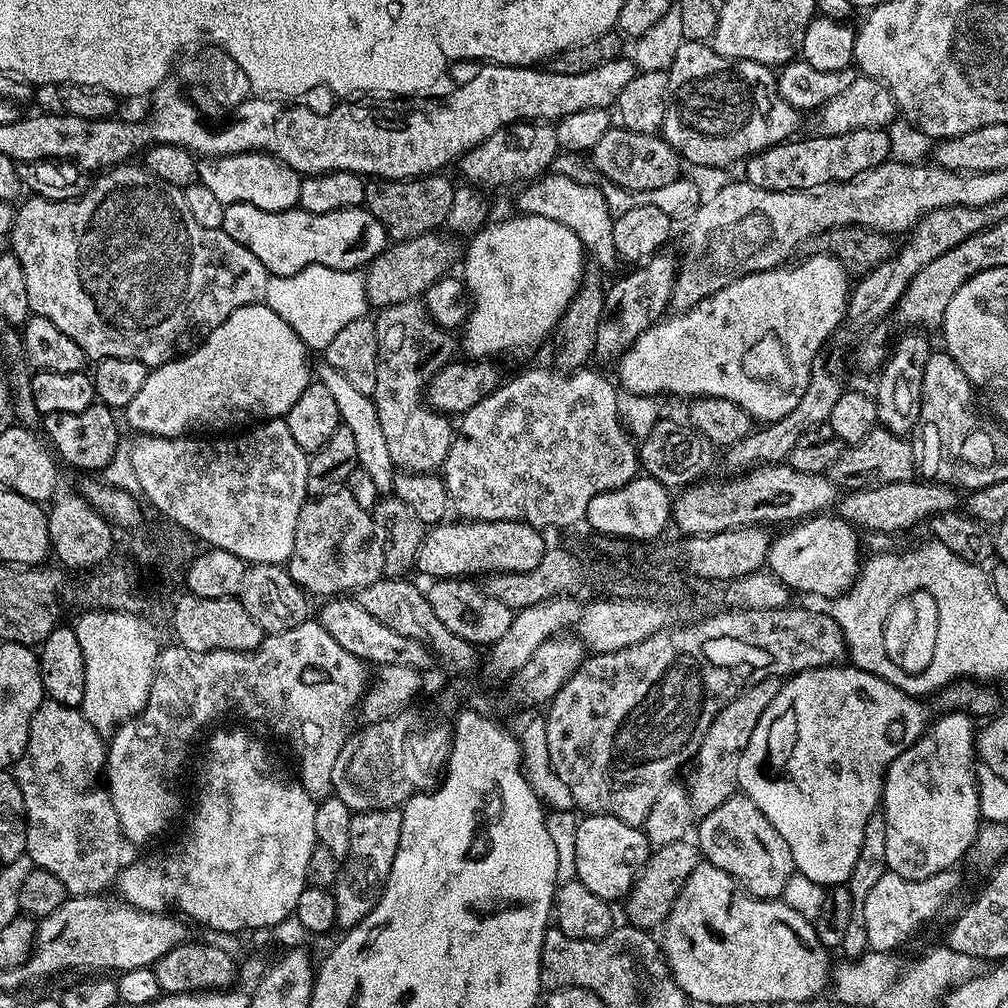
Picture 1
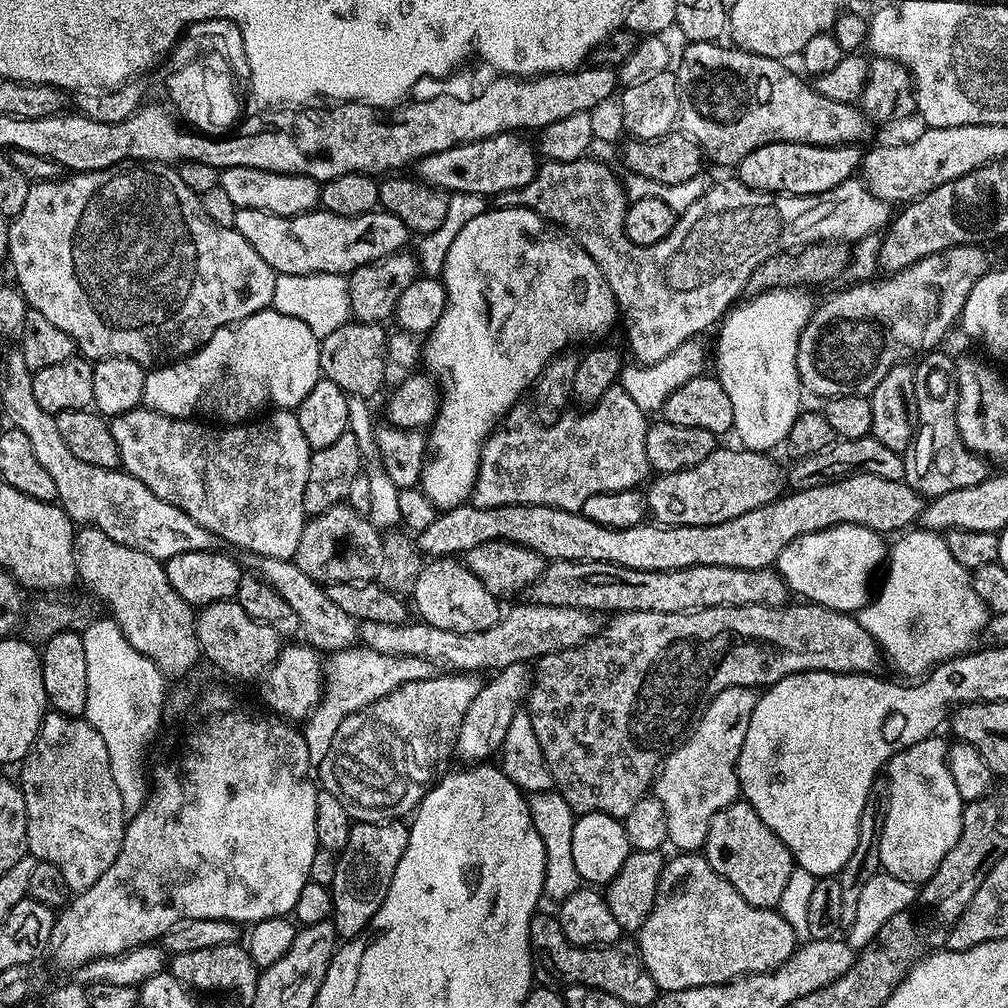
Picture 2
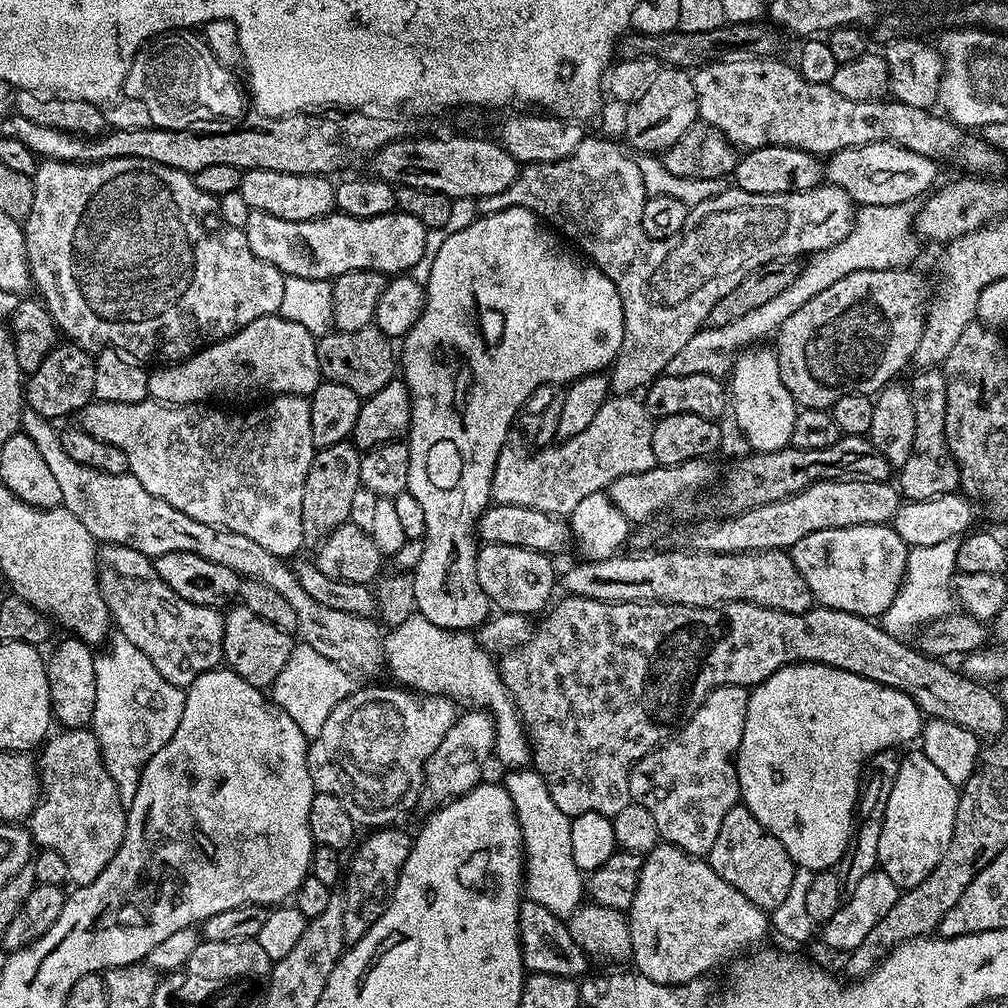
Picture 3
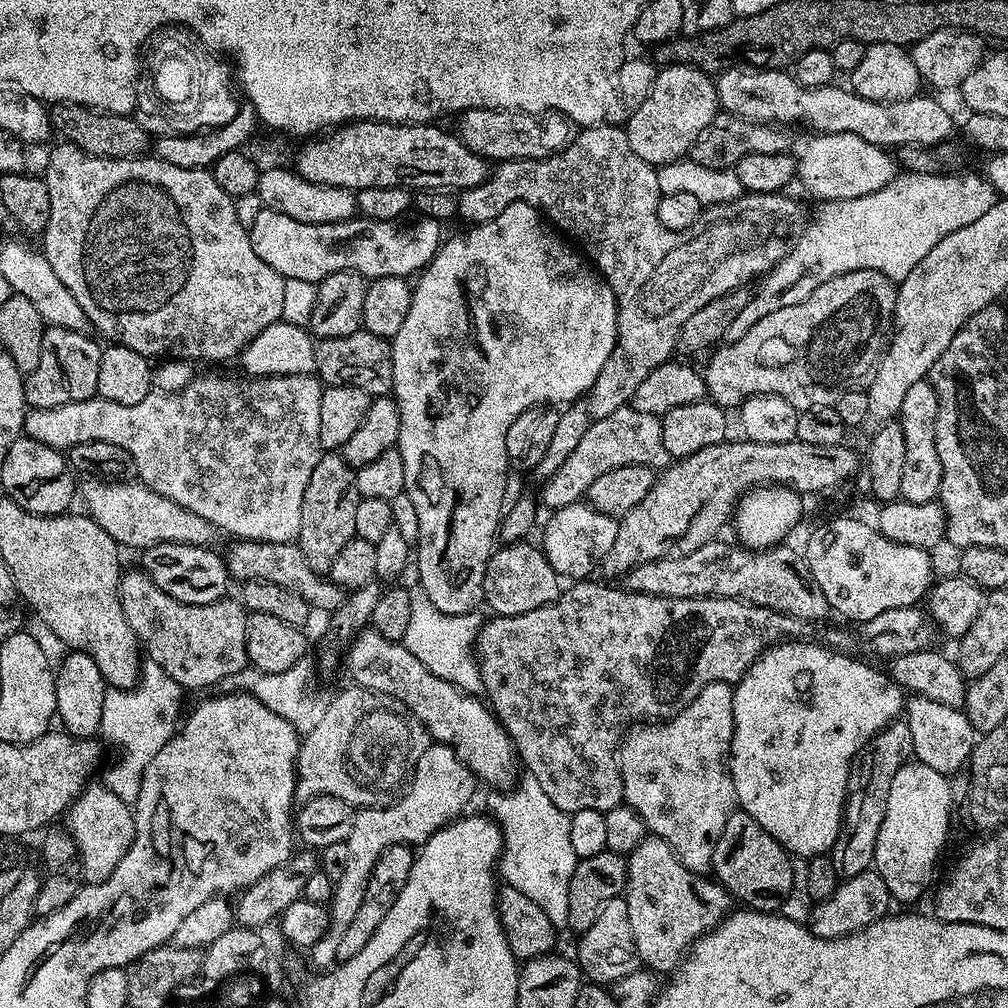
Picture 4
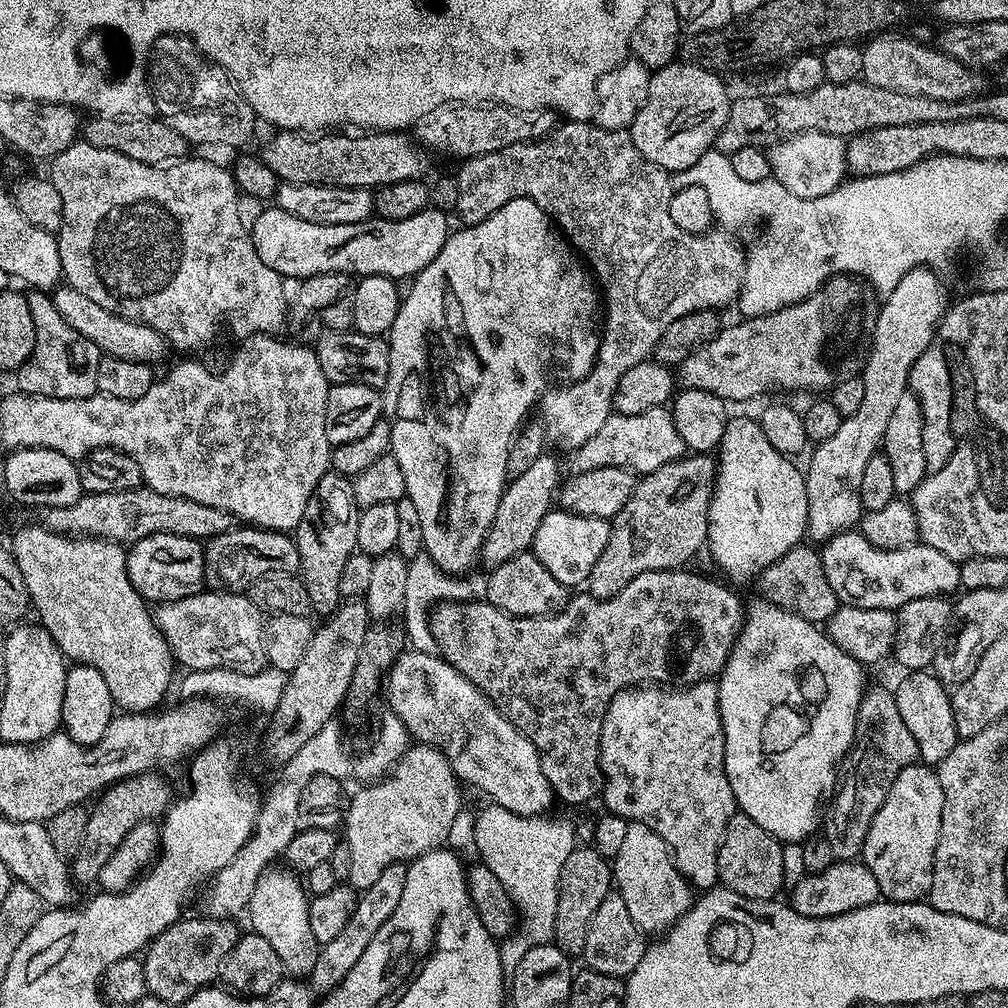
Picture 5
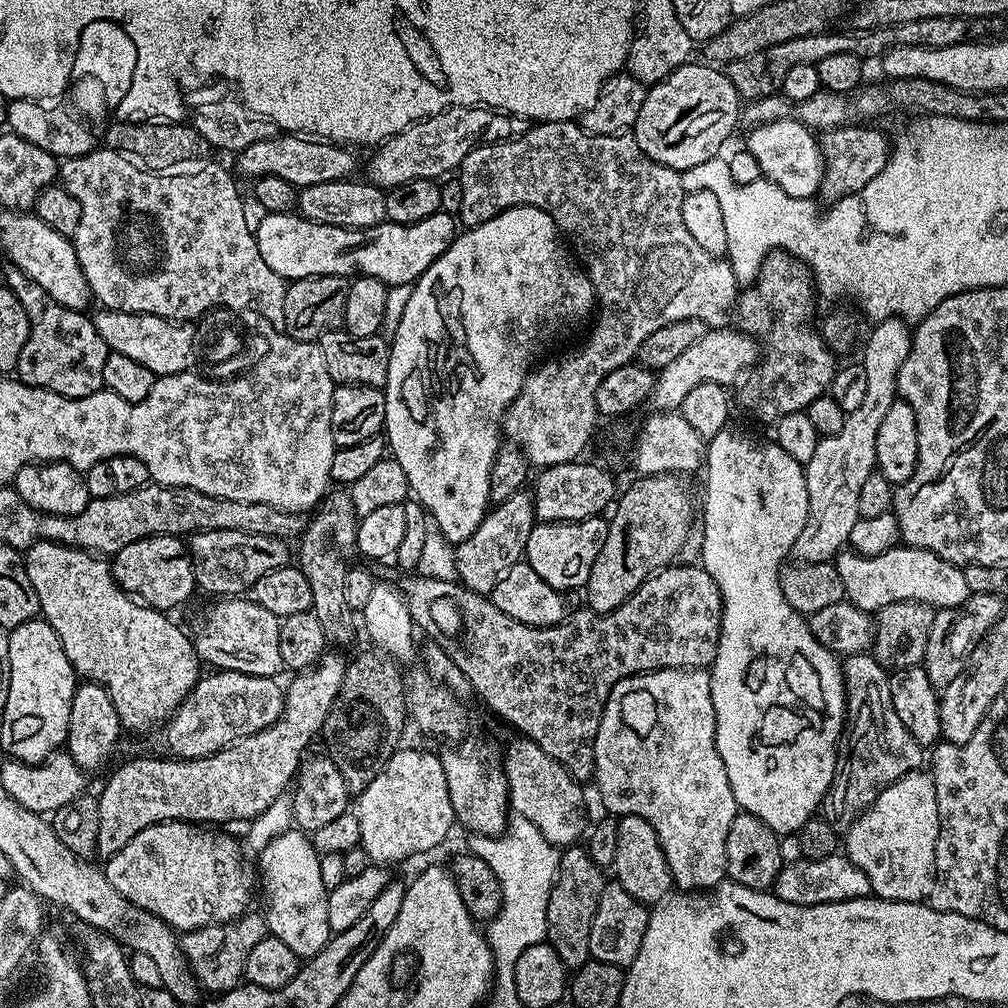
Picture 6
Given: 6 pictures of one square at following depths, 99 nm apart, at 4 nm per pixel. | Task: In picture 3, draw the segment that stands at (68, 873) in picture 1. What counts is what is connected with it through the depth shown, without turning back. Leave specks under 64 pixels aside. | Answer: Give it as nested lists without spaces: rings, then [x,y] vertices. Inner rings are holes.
[[[65,728],[57,733],[44,741],[38,756],[42,791],[32,810],[30,831],[40,848],[62,854],[69,881],[83,886],[94,882],[118,854],[128,814],[122,798],[118,798],[118,786],[106,770],[95,734],[88,728]]]

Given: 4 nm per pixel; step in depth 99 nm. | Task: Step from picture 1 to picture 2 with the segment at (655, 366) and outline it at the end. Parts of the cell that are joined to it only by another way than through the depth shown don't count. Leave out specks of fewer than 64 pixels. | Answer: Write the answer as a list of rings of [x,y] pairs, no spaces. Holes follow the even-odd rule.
[[[775,288],[769,292],[763,292],[757,296],[745,299],[743,302],[737,303],[719,321],[718,329],[720,333],[716,336],[716,352],[714,348],[714,360],[716,356],[716,369],[714,375],[716,379],[722,382],[722,390],[726,390],[727,396],[730,397],[730,406],[734,406],[734,432],[735,435],[740,435],[739,443],[745,448],[749,448],[751,452],[766,452],[771,453],[772,448],[776,448],[785,443],[790,434],[790,426],[794,426],[794,422],[799,418],[802,405],[800,405],[800,396],[802,397],[802,385],[800,382],[800,375],[798,374],[798,344],[800,342],[800,335],[805,326],[808,325],[809,318],[812,317],[814,311],[814,303],[807,296],[807,291],[804,288]]]

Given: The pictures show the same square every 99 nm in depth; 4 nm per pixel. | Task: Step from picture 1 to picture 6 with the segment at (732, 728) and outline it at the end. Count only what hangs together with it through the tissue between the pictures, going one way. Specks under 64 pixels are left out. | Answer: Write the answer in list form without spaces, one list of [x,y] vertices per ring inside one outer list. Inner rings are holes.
[[[663,668],[657,672],[641,672],[639,676],[628,676],[625,680],[619,680],[612,693],[608,695],[592,749],[594,750],[592,775],[601,802],[613,812],[609,812],[613,817],[637,816],[646,818],[646,822],[654,826],[654,834],[658,834],[658,842],[664,851],[673,885],[680,890],[707,890],[725,883],[728,875],[726,834],[730,834],[730,822],[734,822],[738,809],[734,790],[730,790],[730,778],[726,778],[726,766],[722,766],[722,754],[718,754],[716,745],[716,711],[714,698],[710,694],[709,673],[704,668]]]

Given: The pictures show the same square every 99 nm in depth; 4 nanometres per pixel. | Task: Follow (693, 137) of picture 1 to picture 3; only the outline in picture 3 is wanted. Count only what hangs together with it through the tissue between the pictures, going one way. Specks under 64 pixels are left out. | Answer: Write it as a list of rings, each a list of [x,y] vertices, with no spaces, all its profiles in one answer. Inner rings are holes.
[[[717,58],[707,64],[703,64],[701,68],[695,69],[691,73],[694,82],[694,90],[696,91],[696,111],[699,119],[703,123],[709,124],[712,128],[717,128],[729,142],[740,150],[751,150],[753,148],[765,148],[768,144],[781,144],[787,148],[800,148],[804,152],[811,152],[813,156],[827,158],[834,152],[841,152],[844,148],[853,148],[854,146],[866,146],[874,142],[886,142],[887,144],[897,144],[903,148],[914,150],[914,154],[922,154],[929,156],[932,160],[943,162],[949,160],[952,164],[957,164],[961,169],[961,173],[970,176],[987,176],[989,178],[999,178],[1005,175],[1004,160],[1005,153],[999,152],[994,146],[990,146],[984,141],[983,135],[973,134],[971,131],[965,130],[959,124],[953,124],[951,120],[943,115],[931,116],[933,113],[927,108],[915,108],[914,106],[906,106],[891,98],[881,98],[879,100],[867,100],[866,102],[854,102],[850,98],[842,98],[842,94],[838,94],[838,90],[834,90],[831,84],[815,84],[814,82],[806,82],[806,78],[802,78],[802,74],[795,67],[792,68],[788,64],[783,64],[777,58],[744,58],[748,60],[728,60],[729,58]]]

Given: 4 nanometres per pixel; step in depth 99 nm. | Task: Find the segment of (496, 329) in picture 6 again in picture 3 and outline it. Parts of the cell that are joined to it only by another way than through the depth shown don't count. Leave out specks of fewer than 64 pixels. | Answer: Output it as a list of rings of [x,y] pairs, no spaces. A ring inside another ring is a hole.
[[[507,208],[489,216],[477,215],[475,219],[476,221],[473,224],[468,224],[465,228],[458,229],[457,232],[449,231],[447,233],[449,236],[441,242],[440,249],[437,250],[436,257],[433,258],[432,265],[428,268],[424,310],[418,318],[418,322],[414,322],[412,329],[402,337],[404,353],[401,351],[398,356],[399,363],[402,365],[402,379],[408,385],[408,393],[412,396],[412,421],[408,427],[406,437],[408,453],[410,454],[408,492],[414,494],[414,498],[418,498],[418,502],[422,502],[422,511],[424,511],[426,517],[426,534],[423,539],[422,558],[418,562],[416,571],[411,573],[411,578],[414,582],[416,612],[430,622],[434,622],[434,626],[457,630],[479,629],[480,625],[490,616],[488,595],[482,590],[482,586],[476,577],[478,540],[474,535],[474,529],[476,523],[480,520],[480,515],[493,503],[492,479],[494,478],[494,466],[496,465],[498,454],[503,450],[505,444],[509,443],[510,436],[508,436],[508,431],[511,430],[512,423],[516,420],[516,415],[518,415],[517,420],[521,415],[520,407],[543,384],[567,386],[572,381],[591,372],[604,372],[616,361],[616,356],[620,352],[620,347],[624,341],[622,298],[618,294],[614,282],[610,282],[610,278],[606,278],[606,274],[602,274],[602,270],[597,268],[595,264],[589,262],[583,255],[573,251],[551,227],[542,223],[535,212],[531,212],[529,208]]]

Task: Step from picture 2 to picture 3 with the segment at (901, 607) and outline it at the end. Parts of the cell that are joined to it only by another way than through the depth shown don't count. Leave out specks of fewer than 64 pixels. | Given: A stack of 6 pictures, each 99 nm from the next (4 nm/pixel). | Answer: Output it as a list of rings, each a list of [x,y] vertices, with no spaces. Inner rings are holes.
[[[946,538],[946,542],[937,542],[935,546],[909,548],[904,581],[900,583],[898,594],[894,594],[894,602],[890,602],[882,617],[882,627],[891,636],[908,638],[912,631],[913,635],[933,620],[947,616],[953,611],[954,577],[957,575],[956,559],[959,545],[959,539]]]

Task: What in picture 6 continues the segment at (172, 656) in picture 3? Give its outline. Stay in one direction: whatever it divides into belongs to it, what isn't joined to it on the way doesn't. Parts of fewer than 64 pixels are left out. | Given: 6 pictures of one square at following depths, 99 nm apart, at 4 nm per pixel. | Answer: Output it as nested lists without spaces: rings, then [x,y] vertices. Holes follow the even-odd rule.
[[[220,598],[217,600],[220,601],[213,606],[212,612],[205,614],[196,636],[194,632],[194,647],[197,657],[205,665],[213,664],[211,667],[216,670],[245,672],[251,676],[275,677],[276,671],[281,671],[284,668],[282,650],[278,650],[281,617],[270,614],[270,610],[258,606],[248,598]]]

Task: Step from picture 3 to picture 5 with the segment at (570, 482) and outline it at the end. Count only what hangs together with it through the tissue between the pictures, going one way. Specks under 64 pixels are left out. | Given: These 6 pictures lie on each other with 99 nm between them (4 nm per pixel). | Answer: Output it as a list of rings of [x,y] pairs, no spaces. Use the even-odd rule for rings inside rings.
[[[667,407],[646,410],[646,414],[630,414],[629,416],[613,414],[608,417],[606,422],[602,422],[602,430],[598,430],[598,434],[594,434],[594,438],[590,438],[571,453],[571,471],[577,473],[602,466],[618,466],[619,468],[627,468],[633,474],[643,474],[653,472],[670,462],[681,459],[685,452],[682,434],[678,434],[678,426],[674,426],[674,418]]]

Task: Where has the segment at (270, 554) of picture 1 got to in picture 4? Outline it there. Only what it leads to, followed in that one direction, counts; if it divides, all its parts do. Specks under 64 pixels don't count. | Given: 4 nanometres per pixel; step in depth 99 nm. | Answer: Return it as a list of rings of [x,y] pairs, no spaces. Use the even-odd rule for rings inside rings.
[[[290,374],[289,376],[200,376],[191,380],[181,392],[162,392],[153,390],[138,406],[122,406],[118,402],[93,398],[82,402],[70,402],[66,406],[53,408],[34,408],[24,417],[24,432],[30,439],[42,442],[51,448],[67,450],[82,442],[114,442],[114,446],[122,446],[126,454],[130,454],[136,463],[136,474],[139,483],[153,488],[158,494],[170,498],[178,506],[198,514],[198,518],[206,518],[213,529],[229,532],[229,537],[241,540],[261,540],[262,542],[282,542],[290,544],[299,541],[302,526],[302,494],[306,494],[306,482],[310,482],[310,473],[318,466],[318,458],[322,454],[318,429],[320,429],[320,407],[325,385],[315,375]]]

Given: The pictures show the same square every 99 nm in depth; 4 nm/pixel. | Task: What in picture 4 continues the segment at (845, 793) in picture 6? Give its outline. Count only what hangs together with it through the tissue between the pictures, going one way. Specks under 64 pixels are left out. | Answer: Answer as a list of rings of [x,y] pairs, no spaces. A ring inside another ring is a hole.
[[[906,722],[889,724],[887,728],[883,728],[872,737],[863,756],[865,764],[853,763],[848,777],[848,798],[844,801],[844,822],[830,853],[835,872],[841,876],[841,879],[856,877],[873,865],[878,830],[882,830],[882,818],[886,818],[890,782],[894,782],[894,774],[898,774],[898,770],[903,764],[909,763],[912,756],[910,726]]]

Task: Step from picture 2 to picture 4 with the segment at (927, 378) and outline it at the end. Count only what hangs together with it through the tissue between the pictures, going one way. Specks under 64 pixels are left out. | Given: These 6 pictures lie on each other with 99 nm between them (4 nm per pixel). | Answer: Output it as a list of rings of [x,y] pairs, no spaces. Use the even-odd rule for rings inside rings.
[[[927,378],[914,382],[902,402],[898,417],[906,442],[906,459],[902,469],[900,499],[906,502],[930,502],[940,494],[942,462],[938,459],[938,442],[934,442],[934,426],[938,426],[938,394]]]

